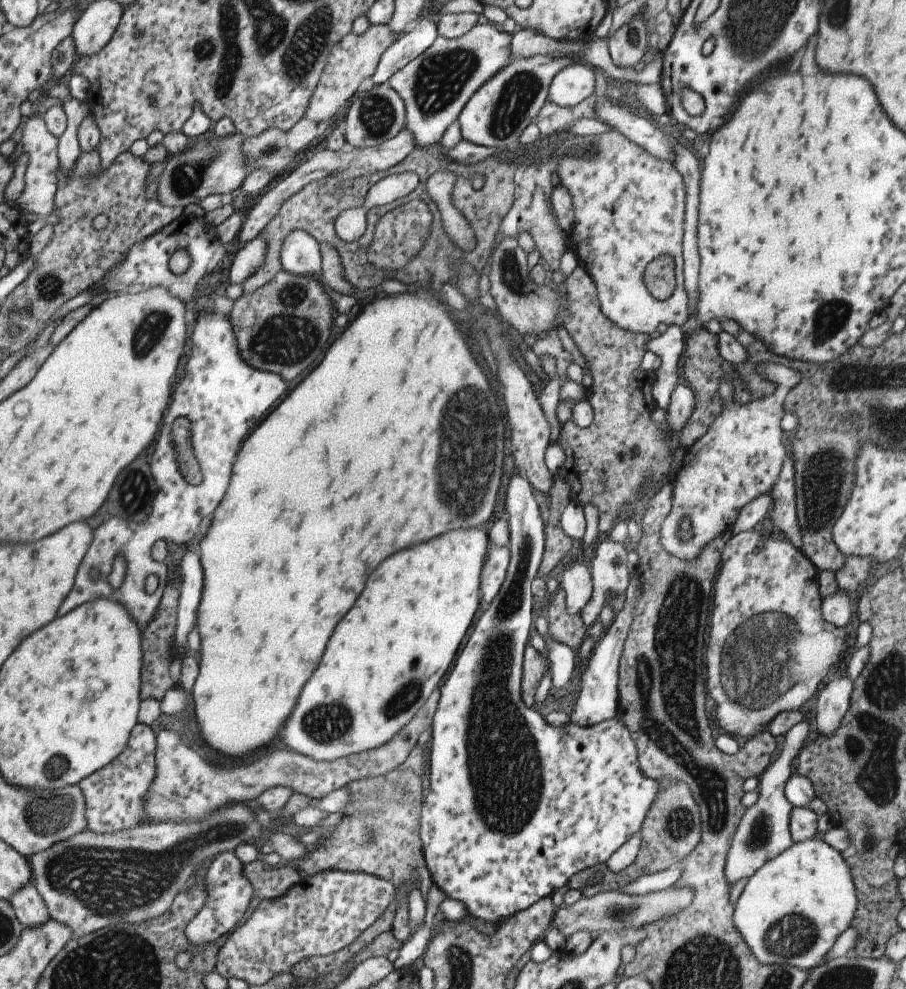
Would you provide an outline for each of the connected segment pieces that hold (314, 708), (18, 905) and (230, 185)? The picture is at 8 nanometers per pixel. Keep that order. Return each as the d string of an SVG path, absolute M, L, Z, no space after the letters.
M482 527L478 528L464 528L464 530L452 530L452 532L446 532L442 536L436 536L434 540L428 540L428 542L422 542L422 544L414 544L406 550L400 550L398 554L386 558L368 578L366 582L366 588L364 592L360 594L360 598L356 600L354 608L338 622L334 634L330 636L328 640L328 646L322 654L322 660L320 664L316 666L316 670L312 672L312 676L308 678L308 682L304 684L300 696L298 696L298 704L294 708L294 712L288 716L286 724L282 726L282 730L278 732L278 736L282 738L282 742L299 752L300 754L314 758L318 762L332 762L332 760L340 760L344 756L352 756L353 754L360 754L361 752L368 752L374 750L386 742L390 742L398 732L402 730L409 722L416 716L416 713L428 700L433 690L438 689L438 686L442 684L448 668L452 666L456 654L458 654L458 648L462 644L462 638L466 636L468 628L472 626L472 620L474 620L474 614L480 606L481 590L480 581L482 569L484 568L485 558L488 552L489 538Z
M33 883L16 892L9 903L24 928L36 928L50 920L46 903Z
M236 131L230 136L209 137L207 134L195 140L192 148L172 156L167 160L157 188L156 196L164 206L186 207L188 204L200 204L204 198L213 194L228 194L242 186L249 173L248 158L242 152L244 134Z

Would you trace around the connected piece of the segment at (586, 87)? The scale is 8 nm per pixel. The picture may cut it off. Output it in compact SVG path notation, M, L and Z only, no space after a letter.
M572 64L565 66L552 79L547 100L562 107L573 107L594 93L596 76L593 66Z

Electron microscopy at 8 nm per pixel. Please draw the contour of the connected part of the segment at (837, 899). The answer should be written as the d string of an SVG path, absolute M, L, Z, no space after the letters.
M818 835L792 842L790 848L783 849L774 860L766 862L750 876L734 906L733 921L760 964L783 964L808 971L825 962L826 954L838 936L852 924L856 908L858 897L848 864L841 853Z

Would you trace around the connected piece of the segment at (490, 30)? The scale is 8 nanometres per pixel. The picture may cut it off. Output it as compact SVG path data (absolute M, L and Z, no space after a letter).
M477 24L466 34L455 39L438 35L434 44L426 52L416 56L412 62L408 62L404 68L390 77L388 82L390 88L393 88L405 102L405 128L412 132L416 146L426 148L440 142L446 128L458 120L464 105L472 98L472 95L510 62L512 37L512 33L498 30L490 24Z

